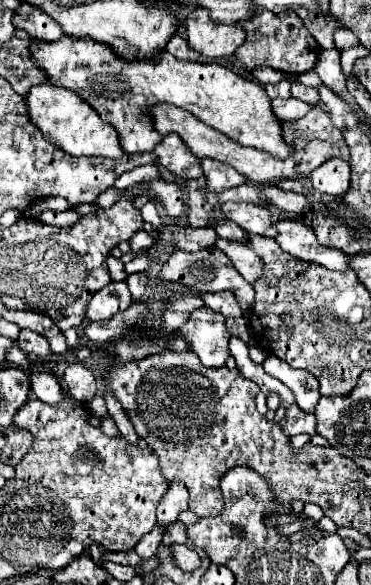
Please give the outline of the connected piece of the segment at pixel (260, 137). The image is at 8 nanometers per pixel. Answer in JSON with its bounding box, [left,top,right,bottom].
[30,35,292,159]

